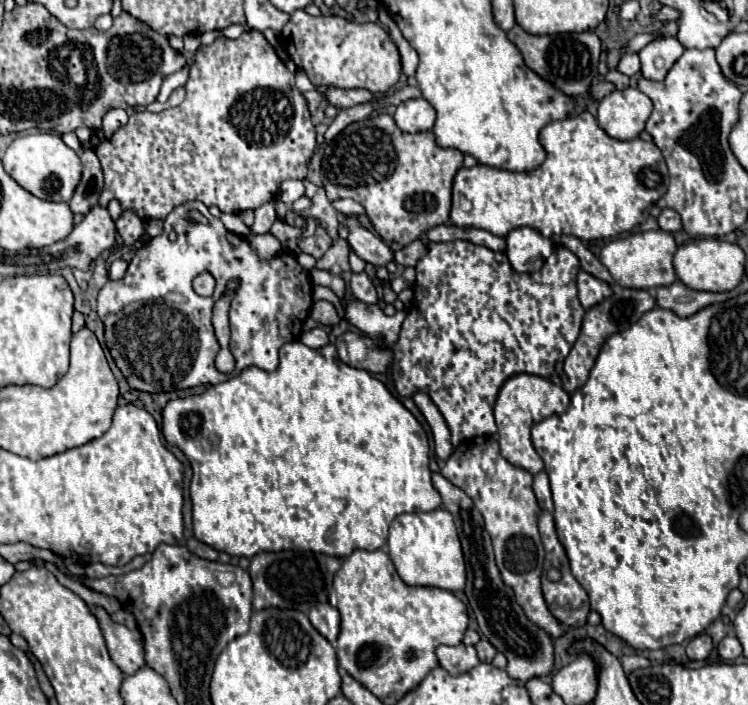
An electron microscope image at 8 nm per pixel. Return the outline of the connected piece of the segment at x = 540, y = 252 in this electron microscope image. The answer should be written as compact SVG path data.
M518 228L506 236L506 256L516 272L524 272L534 258L548 258L552 242L532 228Z

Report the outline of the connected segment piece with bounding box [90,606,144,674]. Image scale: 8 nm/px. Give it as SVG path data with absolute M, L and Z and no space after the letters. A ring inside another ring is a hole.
M92 606L90 610L98 618L108 654L114 660L114 664L124 674L132 674L132 670L138 670L140 664L144 666L144 642L141 632L138 629L134 632L124 624L114 622L102 606Z

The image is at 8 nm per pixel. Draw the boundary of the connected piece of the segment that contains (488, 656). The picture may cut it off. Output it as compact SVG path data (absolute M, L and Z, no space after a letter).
M480 640L478 644L476 644L476 652L478 652L478 658L482 660L482 662L492 662L492 658L494 658L494 654L496 654L496 648L488 642L488 640Z

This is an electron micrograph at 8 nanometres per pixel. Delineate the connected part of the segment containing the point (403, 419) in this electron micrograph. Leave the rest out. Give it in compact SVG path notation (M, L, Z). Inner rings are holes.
M288 342L280 348L280 364L274 372L264 372L256 366L242 370L238 376L210 386L200 396L188 398L174 398L162 410L162 434L168 444L176 444L188 458L192 466L192 524L194 536L230 556L246 556L252 558L258 552L272 552L272 550L312 550L334 554L338 558L346 558L352 550L378 550L388 540L388 526L394 516L404 512L432 512L440 508L440 494L432 486L430 468L428 468L428 436L418 424L418 420L386 390L386 386L374 378L366 370L352 368L344 364L338 354L334 356L334 346L326 344L322 350L312 350L302 342Z

